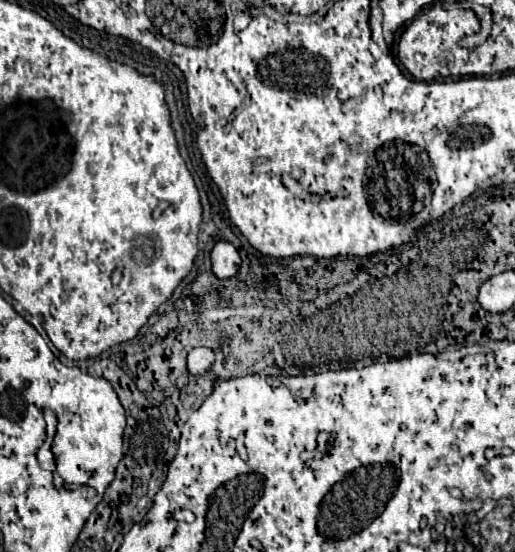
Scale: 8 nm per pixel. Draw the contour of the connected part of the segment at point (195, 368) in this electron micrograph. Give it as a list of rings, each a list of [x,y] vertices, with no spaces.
[[[194,348],[188,354],[188,370],[195,376],[204,375],[210,371],[214,360],[214,352],[210,348]]]

